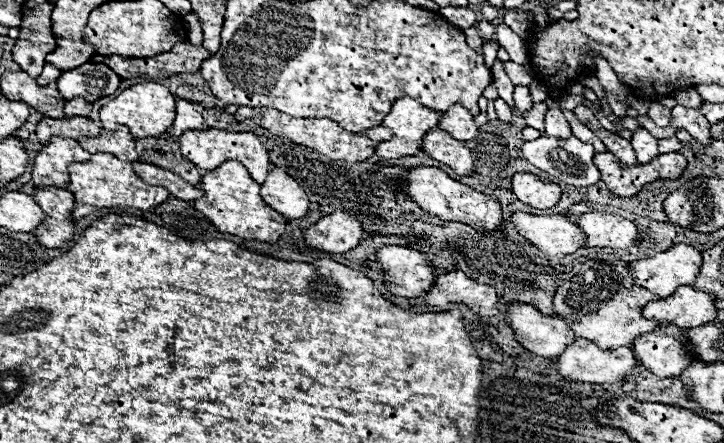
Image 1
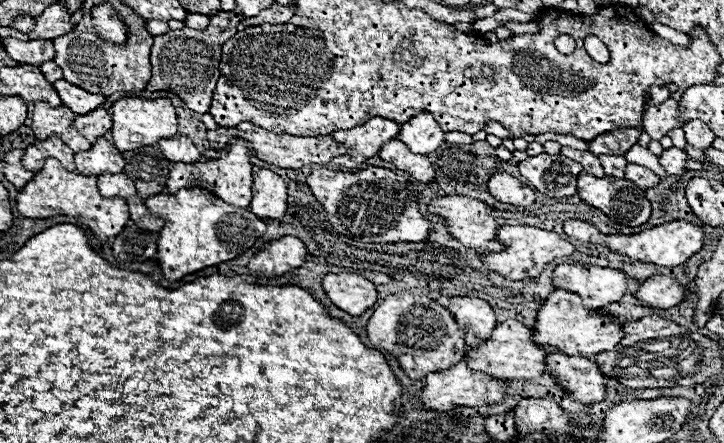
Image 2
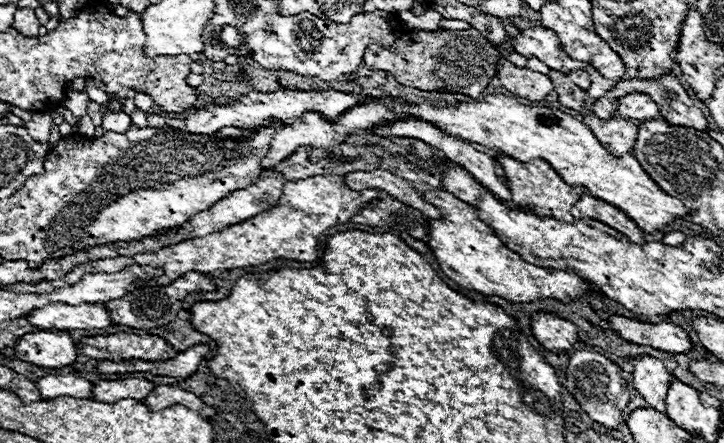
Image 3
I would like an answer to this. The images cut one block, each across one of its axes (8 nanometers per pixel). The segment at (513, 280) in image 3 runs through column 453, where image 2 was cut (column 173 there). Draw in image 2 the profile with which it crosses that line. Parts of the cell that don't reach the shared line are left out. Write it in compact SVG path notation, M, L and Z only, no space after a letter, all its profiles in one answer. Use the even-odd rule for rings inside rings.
M180 188L176 194L156 194L146 200L146 206L154 216L164 216L164 228L158 236L158 262L168 280L180 280L202 268L234 260L268 228L248 208L230 206L206 188Z

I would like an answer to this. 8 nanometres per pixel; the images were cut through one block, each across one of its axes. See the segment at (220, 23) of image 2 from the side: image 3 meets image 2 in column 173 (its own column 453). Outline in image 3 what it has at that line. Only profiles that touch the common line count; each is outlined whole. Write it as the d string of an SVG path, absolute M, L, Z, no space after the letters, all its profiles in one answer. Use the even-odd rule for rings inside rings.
M412 30L402 36L394 48L384 48L378 44L370 44L364 54L364 62L378 70L392 74L400 84L420 88L420 90L436 90L436 92L458 92L470 98L480 98L486 84L496 74L496 62L500 52L494 50L488 40L476 30L446 30L446 32L422 32Z

